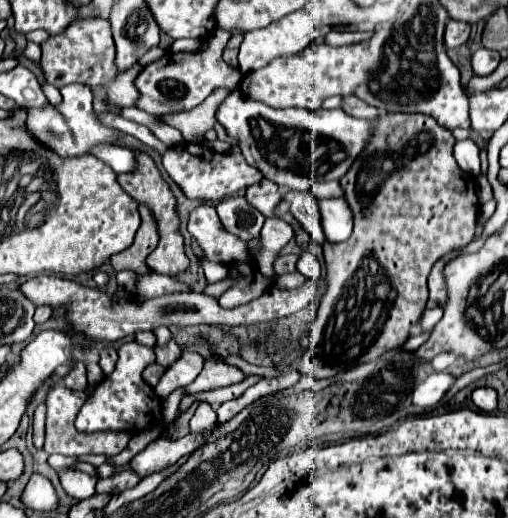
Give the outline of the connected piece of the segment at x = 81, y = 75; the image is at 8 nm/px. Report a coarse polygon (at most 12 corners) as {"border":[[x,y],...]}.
{"border":[[106,19],[42,45],[48,83],[104,87],[118,75]]}

